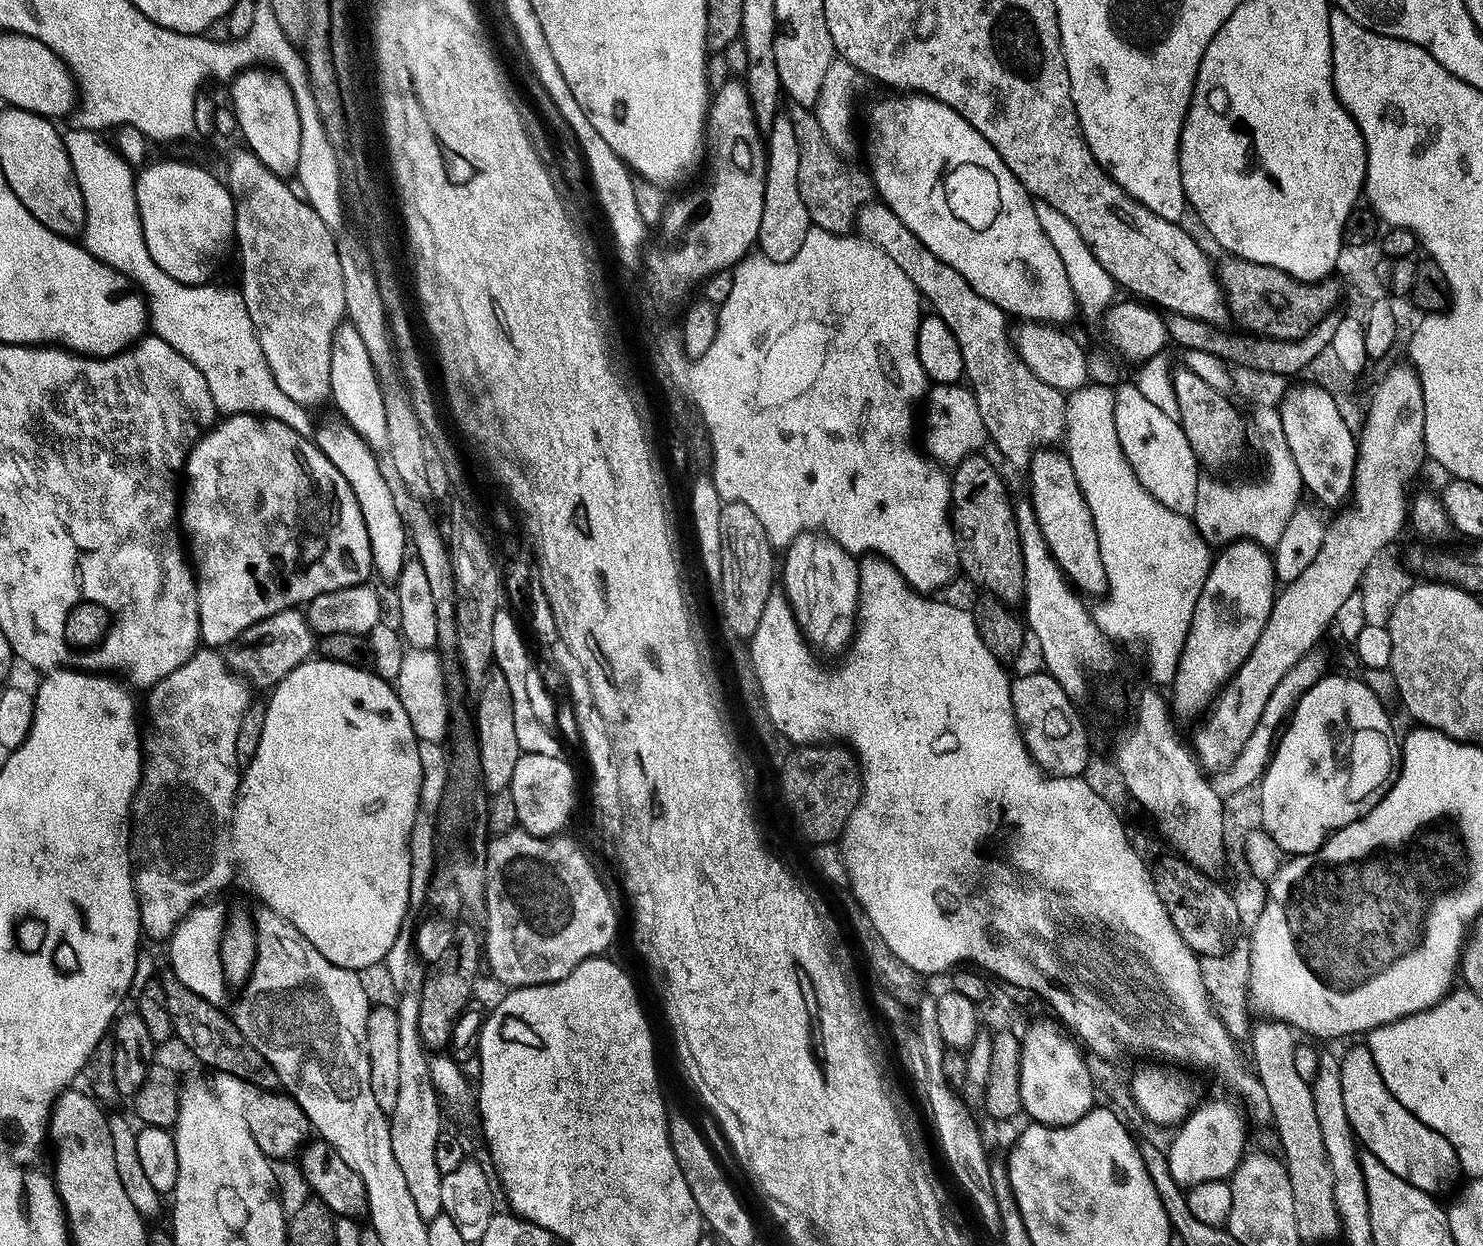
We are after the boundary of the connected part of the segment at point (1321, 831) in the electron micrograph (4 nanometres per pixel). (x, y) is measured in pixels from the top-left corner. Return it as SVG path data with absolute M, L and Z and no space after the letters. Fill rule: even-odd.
M1324 674L1299 696L1287 728L1288 733L1279 737L1262 777L1263 827L1273 832L1281 849L1290 854L1307 854L1321 848L1332 833L1357 823L1365 815L1364 803L1389 783L1394 772L1392 744L1388 741L1392 720L1383 702L1362 681L1352 676Z

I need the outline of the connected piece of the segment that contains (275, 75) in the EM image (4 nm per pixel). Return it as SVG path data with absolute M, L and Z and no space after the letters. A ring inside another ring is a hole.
M253 66L236 73L230 81L230 107L236 115L239 135L244 135L246 148L259 158L276 176L288 178L298 166L300 119L294 94L279 71Z

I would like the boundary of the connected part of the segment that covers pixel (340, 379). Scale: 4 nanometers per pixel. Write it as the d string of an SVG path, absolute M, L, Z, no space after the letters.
M343 322L337 328L333 336L333 344L331 346L330 354L330 400L334 402L338 408L337 412L343 419L345 424L349 424L357 434L373 450L384 450L388 446L388 430L386 428L386 410L385 410L385 393L380 390L378 382L379 375L376 367L370 360L370 354L367 353L366 346L362 338L359 337L358 330L355 330L352 324Z

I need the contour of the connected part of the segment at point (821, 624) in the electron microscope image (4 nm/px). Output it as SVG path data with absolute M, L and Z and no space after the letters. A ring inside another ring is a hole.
M816 530L795 536L783 556L782 595L792 608L797 626L817 653L839 657L851 644L856 631L856 608L860 605L860 565L857 559L841 544Z

